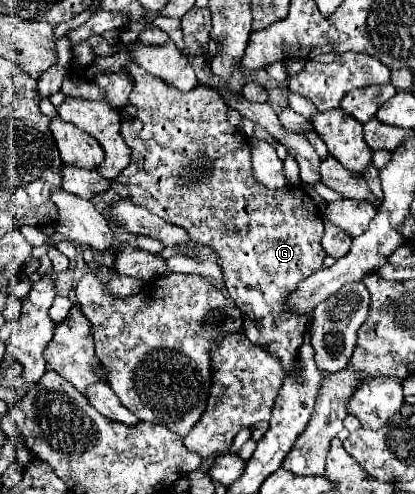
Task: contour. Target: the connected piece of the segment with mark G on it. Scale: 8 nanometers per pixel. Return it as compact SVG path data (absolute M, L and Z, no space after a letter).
M133 60L123 66L133 80L133 90L129 102L137 108L135 120L121 122L121 136L131 148L129 166L113 180L111 190L95 196L93 204L101 214L119 198L131 198L135 204L161 216L165 222L181 226L193 242L211 246L221 258L219 266L225 274L225 286L231 300L243 312L243 332L253 344L265 346L269 352L283 360L285 372L293 372L297 348L303 342L307 316L287 316L279 304L295 292L299 280L305 280L313 272L321 270L325 260L325 248L321 246L323 220L317 214L311 198L299 186L287 186L281 190L269 190L253 178L251 172L251 150L249 138L227 122L227 102L209 86L195 86L191 92L179 92L157 80Z

